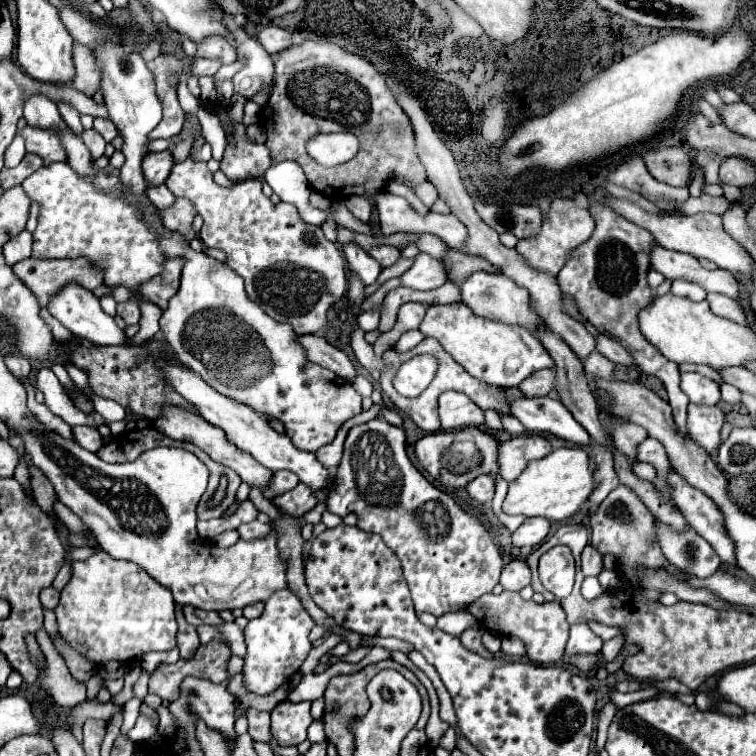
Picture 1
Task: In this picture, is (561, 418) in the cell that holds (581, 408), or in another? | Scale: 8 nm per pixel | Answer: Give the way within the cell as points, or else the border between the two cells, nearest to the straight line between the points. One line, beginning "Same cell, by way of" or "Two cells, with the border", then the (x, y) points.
Two cells, with the border (555, 396), (571, 411), (574, 418), (586, 428), (594, 443)

